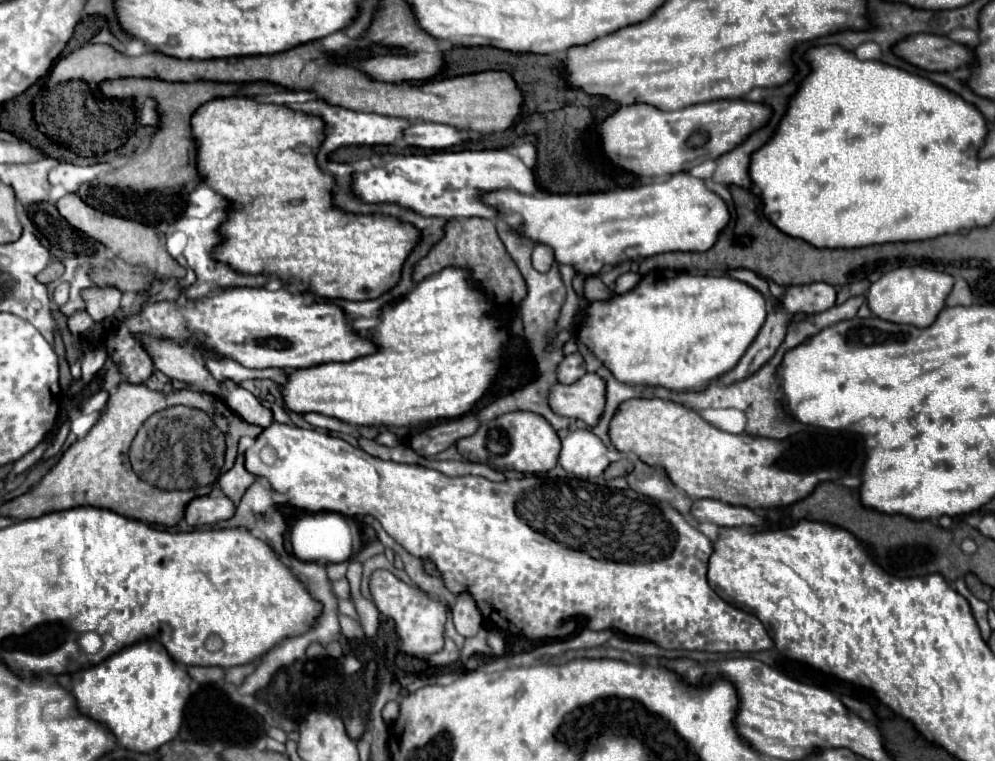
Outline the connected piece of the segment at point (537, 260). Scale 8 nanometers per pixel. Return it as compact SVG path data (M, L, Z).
M537 244L533 250L533 268L535 270L547 270L553 264L553 252L549 246Z

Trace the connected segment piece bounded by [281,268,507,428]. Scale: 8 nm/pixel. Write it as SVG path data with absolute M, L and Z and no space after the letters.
M445 268L439 274L425 278L423 282L419 282L409 294L405 294L403 298L385 304L379 310L379 324L369 330L369 338L375 344L375 352L355 358L351 362L327 362L327 364L319 364L319 366L311 366L311 368L299 368L299 370L291 370L285 374L285 384L281 384L281 400L283 406L291 412L297 414L307 414L307 412L317 412L323 416L331 416L337 418L341 422L347 422L351 426L413 426L413 424L421 424L421 422L431 422L431 420L439 420L439 418L459 418L463 414L467 414L473 404L485 394L485 390L489 388L489 384L493 382L495 374L499 372L501 366L501 352L503 346L507 344L507 332L503 328L501 322L497 322L495 318L487 316L487 312L491 310L491 302L485 298L485 294L477 288L473 288L473 284L469 282L469 274L461 268Z

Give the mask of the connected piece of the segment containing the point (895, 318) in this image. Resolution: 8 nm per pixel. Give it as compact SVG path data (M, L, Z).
M903 266L883 274L877 282L869 286L867 306L873 316L895 322L895 324L911 324L915 328L927 328L933 324L939 310L945 306L945 298L953 288L953 278L943 272L927 270L921 266Z

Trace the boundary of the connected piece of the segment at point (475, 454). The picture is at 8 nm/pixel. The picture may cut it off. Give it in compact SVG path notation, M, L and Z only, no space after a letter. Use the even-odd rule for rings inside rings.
M509 412L491 422L485 422L473 436L459 440L457 448L469 462L481 462L495 470L541 474L555 468L561 440L543 416L533 412Z

